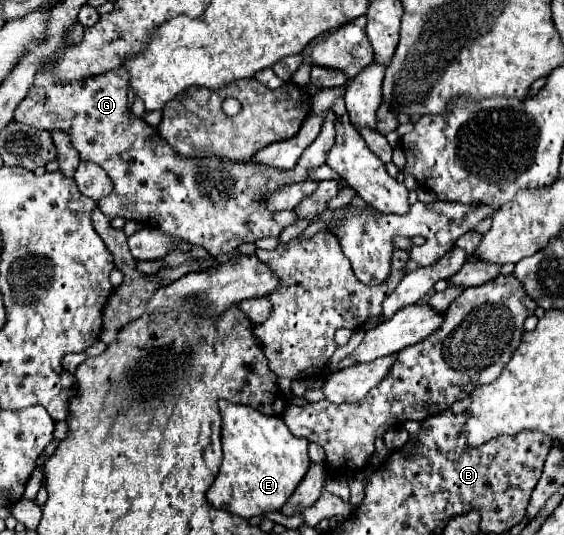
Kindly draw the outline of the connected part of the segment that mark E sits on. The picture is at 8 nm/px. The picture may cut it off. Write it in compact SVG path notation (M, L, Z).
M219 400L219 408L223 416L223 462L221 474L217 474L215 482L207 490L207 500L215 508L241 518L281 510L309 468L309 442L305 438L295 438L281 418L261 414L247 404Z

